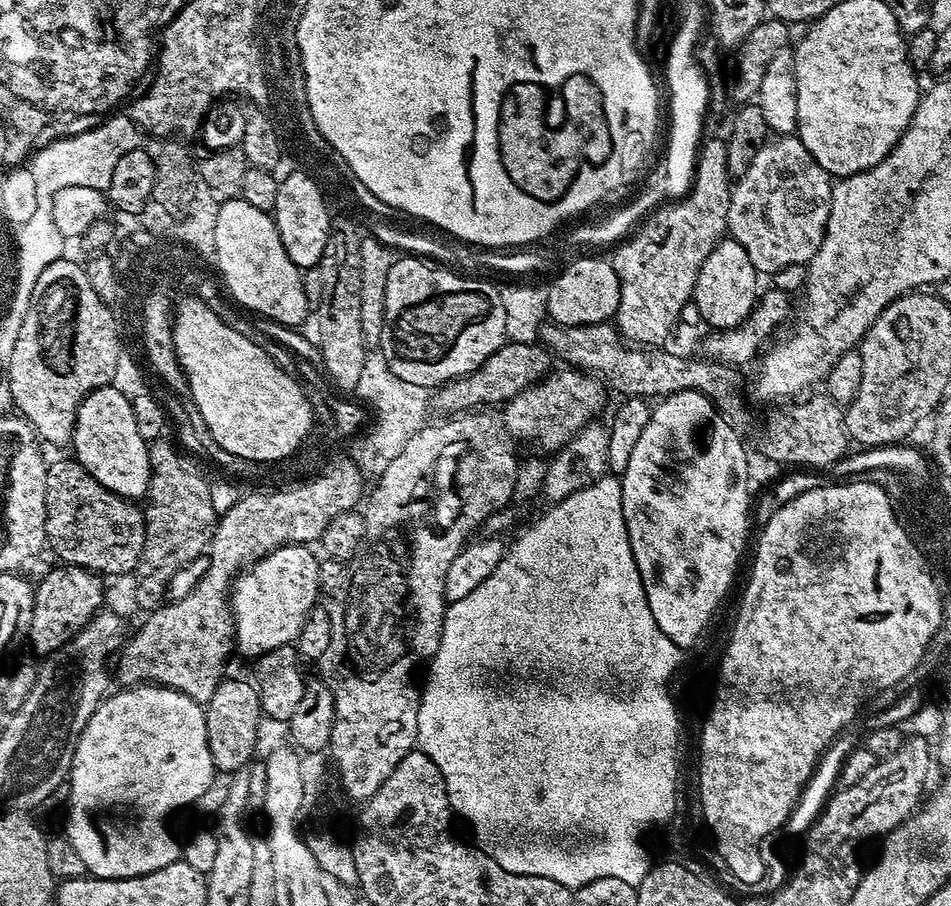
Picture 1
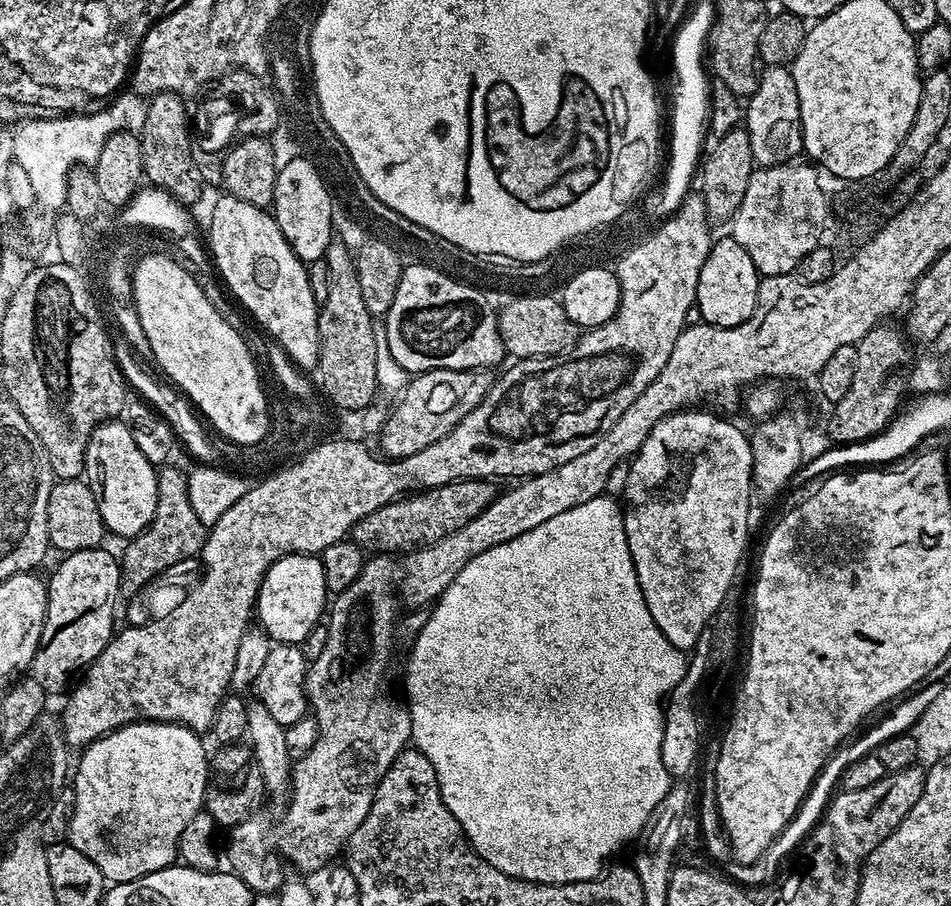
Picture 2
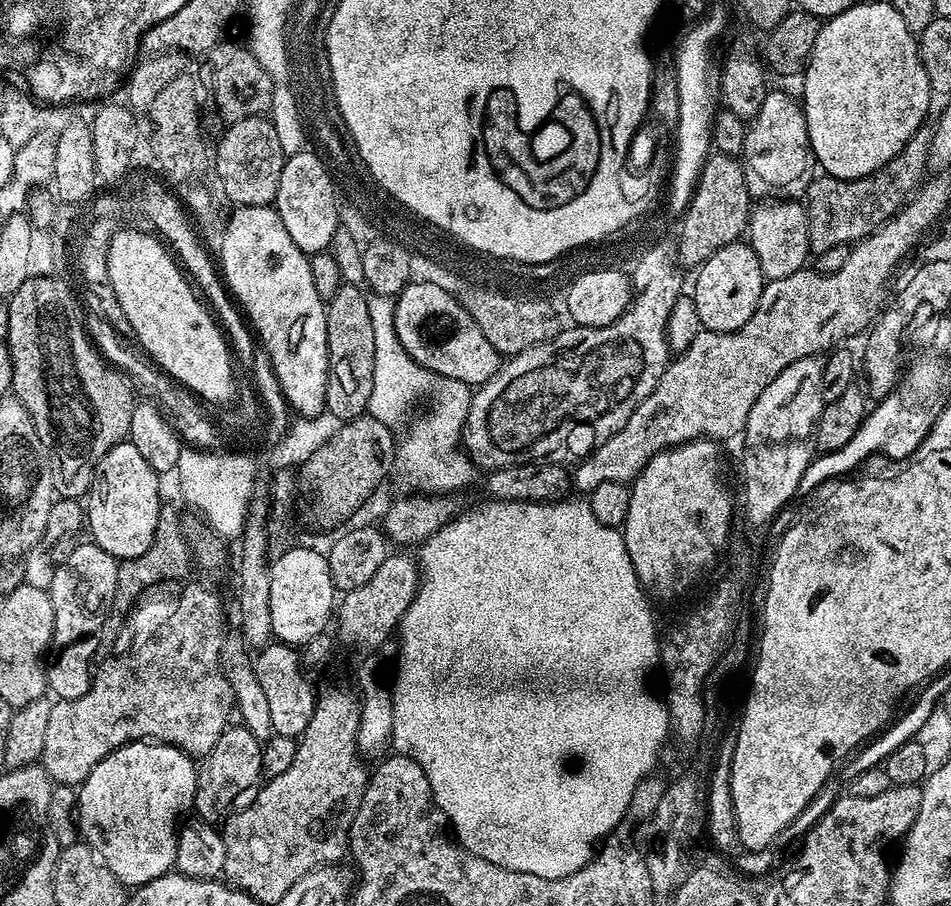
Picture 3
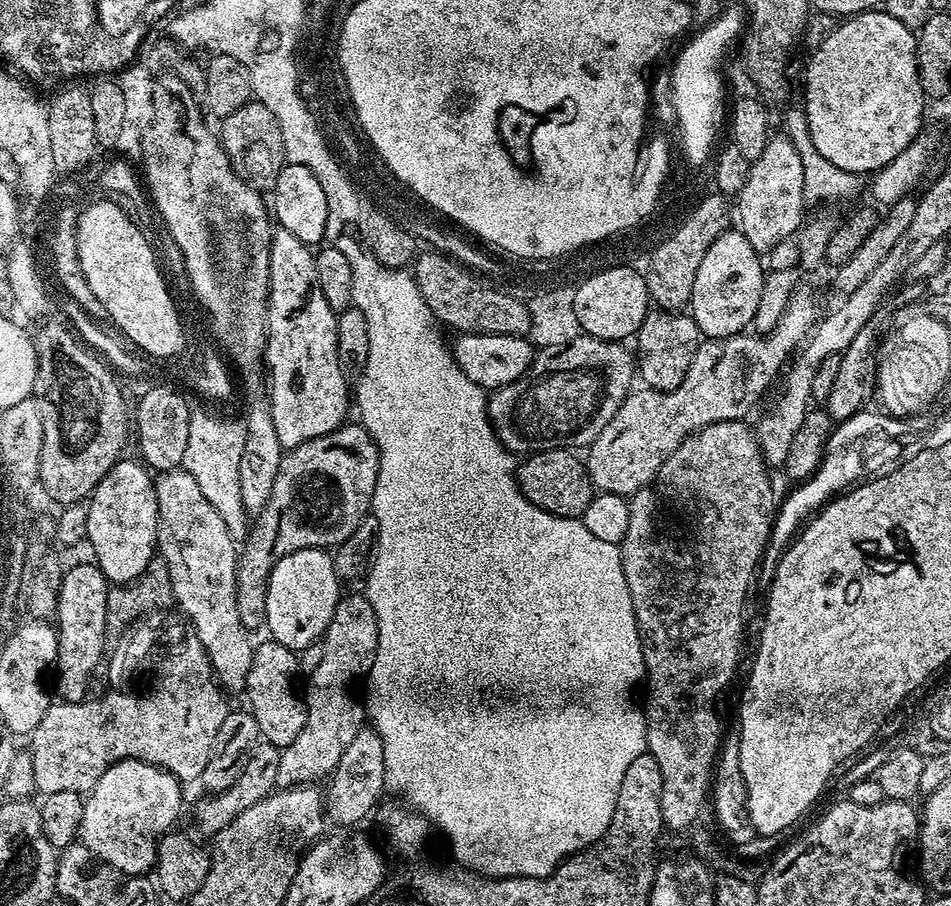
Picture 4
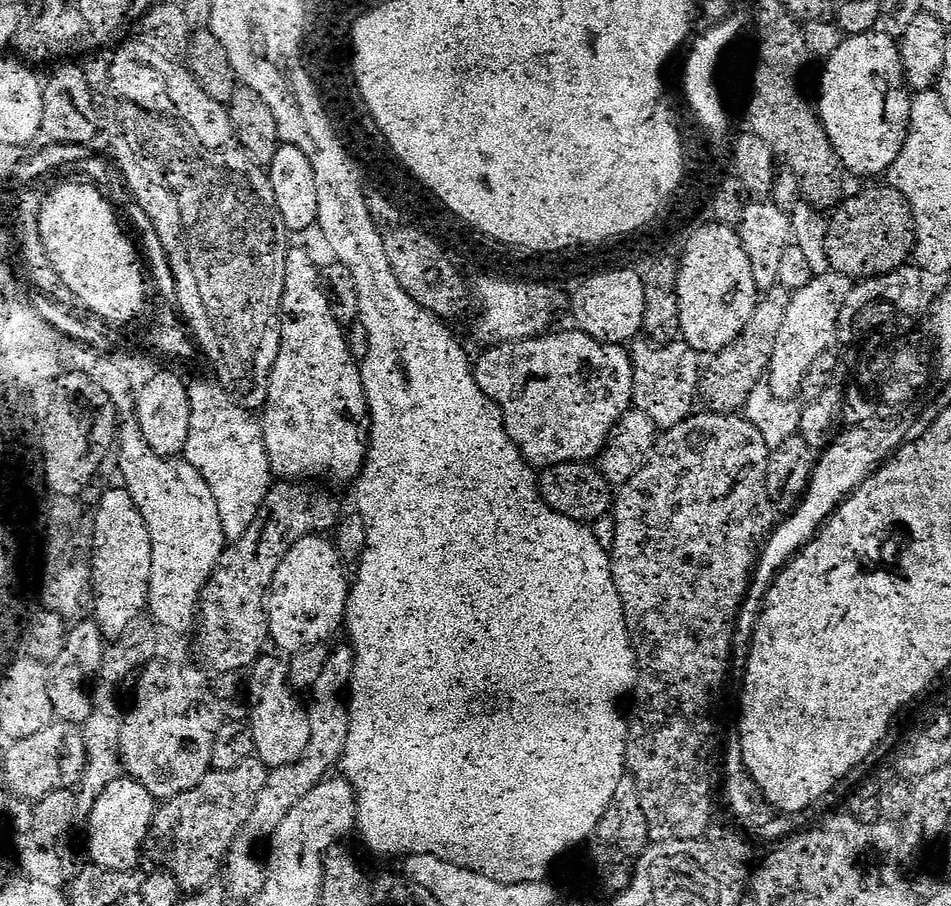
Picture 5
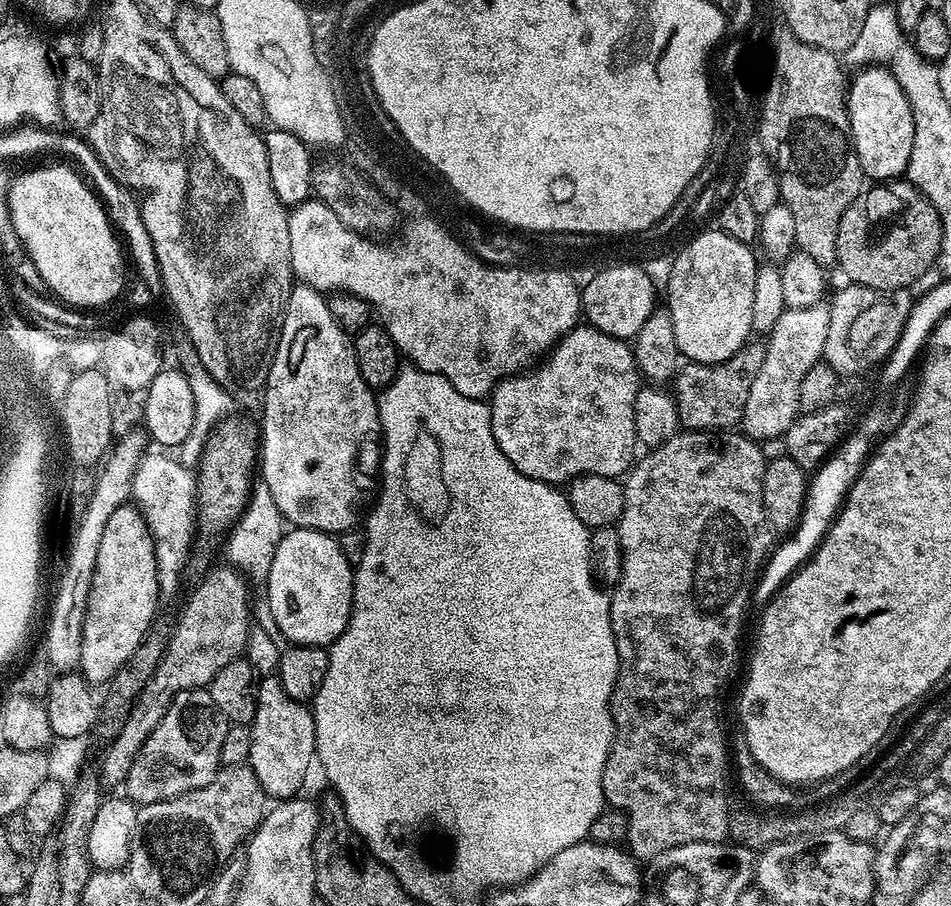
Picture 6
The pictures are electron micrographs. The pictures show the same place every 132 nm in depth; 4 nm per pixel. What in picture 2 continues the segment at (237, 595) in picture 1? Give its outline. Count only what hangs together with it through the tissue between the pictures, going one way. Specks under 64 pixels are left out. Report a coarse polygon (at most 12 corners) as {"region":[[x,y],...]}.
{"region":[[319,555],[284,556],[254,616],[269,640],[301,645],[330,593]]}

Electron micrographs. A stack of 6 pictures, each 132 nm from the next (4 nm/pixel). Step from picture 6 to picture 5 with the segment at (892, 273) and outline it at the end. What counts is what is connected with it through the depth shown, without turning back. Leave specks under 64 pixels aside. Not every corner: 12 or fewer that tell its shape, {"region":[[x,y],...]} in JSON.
{"region":[[886,182],[835,205],[825,248],[853,278],[901,267],[912,211]]}

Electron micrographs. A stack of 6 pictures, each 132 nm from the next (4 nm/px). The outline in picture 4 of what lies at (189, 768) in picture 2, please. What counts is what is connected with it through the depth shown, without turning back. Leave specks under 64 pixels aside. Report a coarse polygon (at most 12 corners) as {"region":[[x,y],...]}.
{"region":[[120,760],[87,793],[79,839],[131,876],[156,867],[181,781]]}

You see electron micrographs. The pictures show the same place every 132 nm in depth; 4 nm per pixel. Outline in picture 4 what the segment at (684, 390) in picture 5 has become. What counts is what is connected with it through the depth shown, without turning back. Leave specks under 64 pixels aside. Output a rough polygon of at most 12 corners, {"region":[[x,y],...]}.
{"region":[[649,311],[636,335],[641,383],[686,378],[702,337],[689,313]]}

